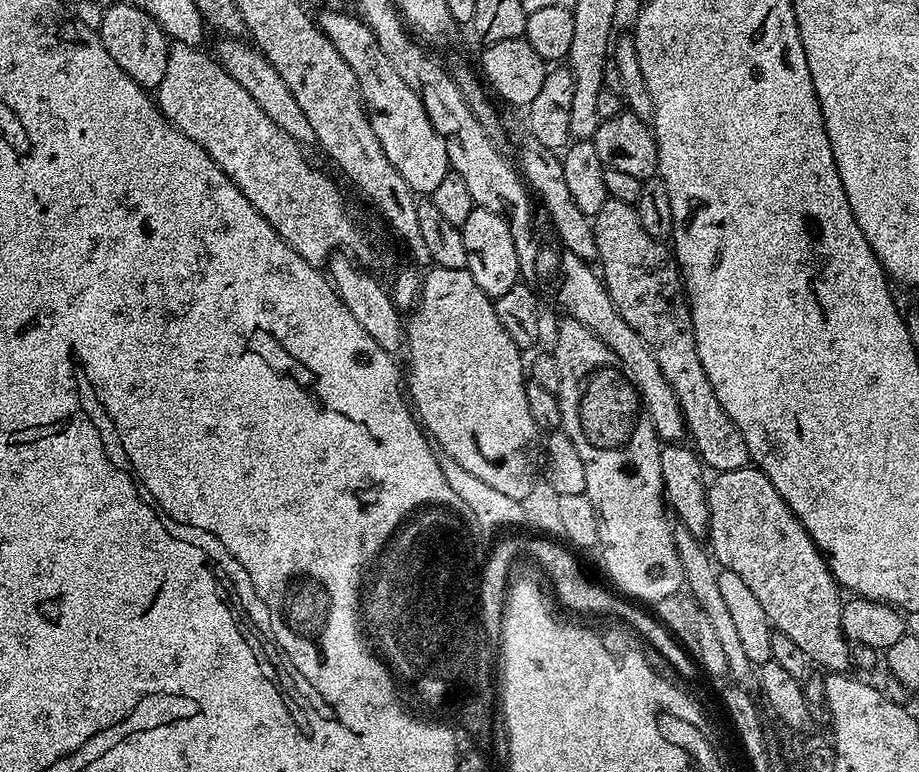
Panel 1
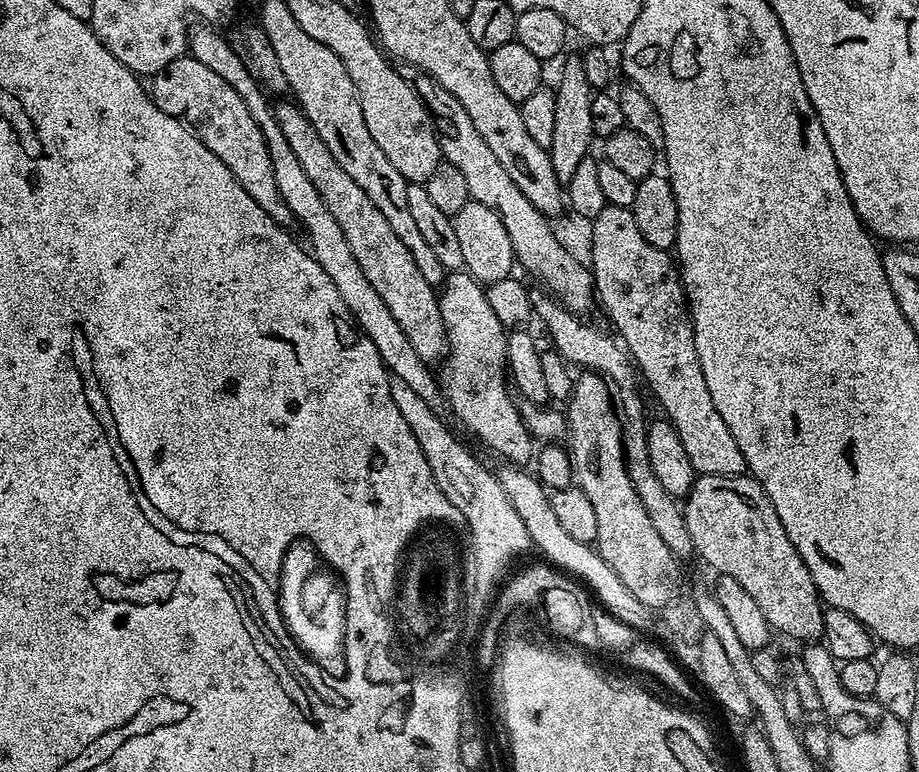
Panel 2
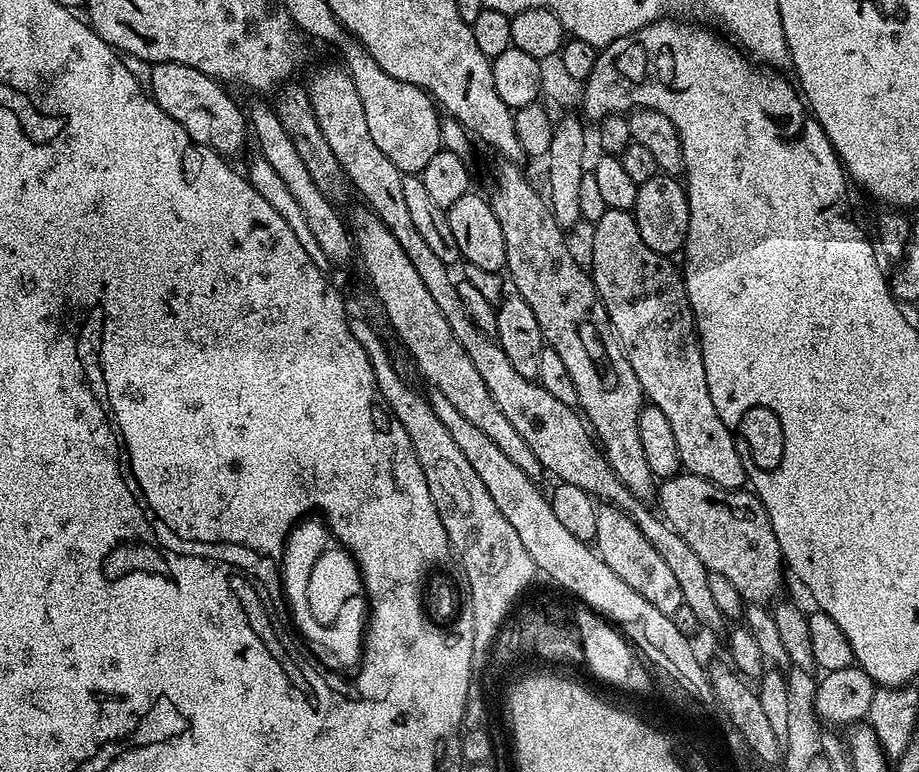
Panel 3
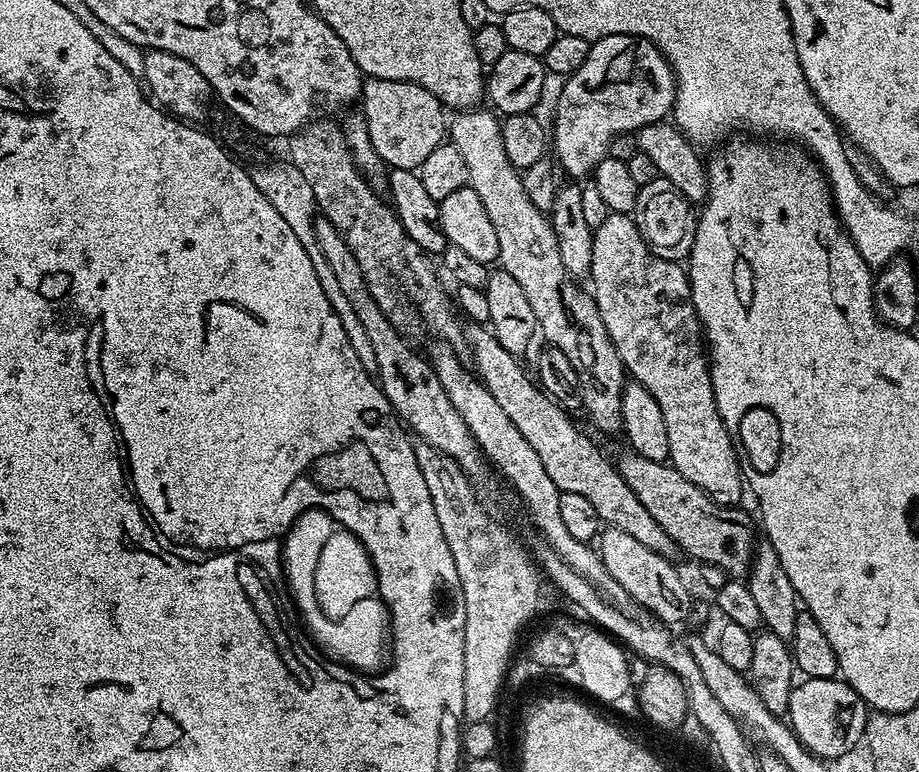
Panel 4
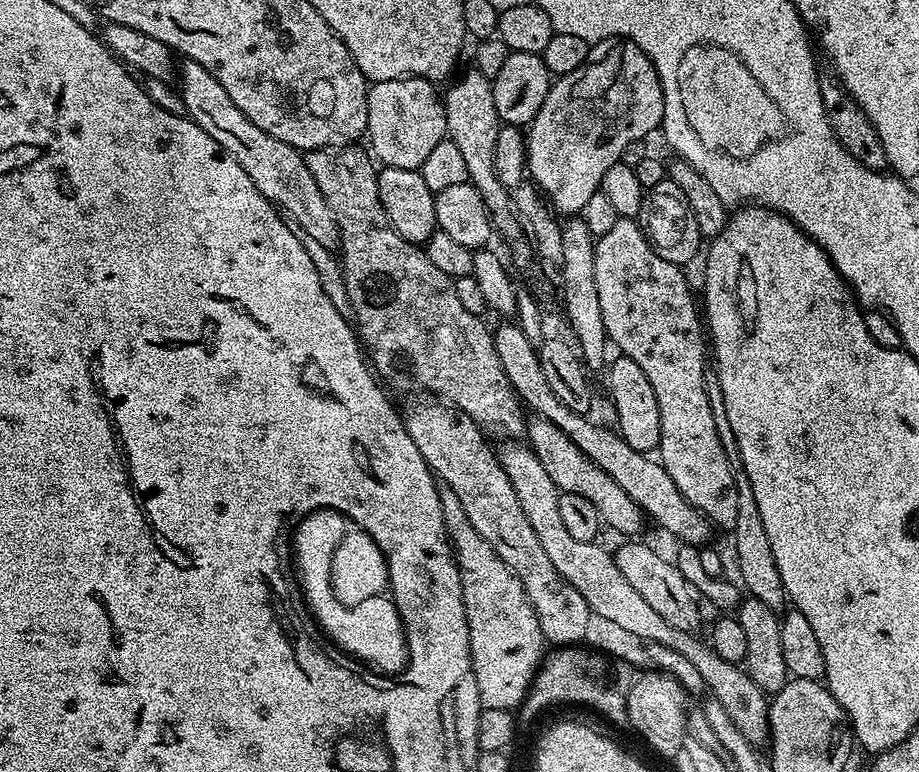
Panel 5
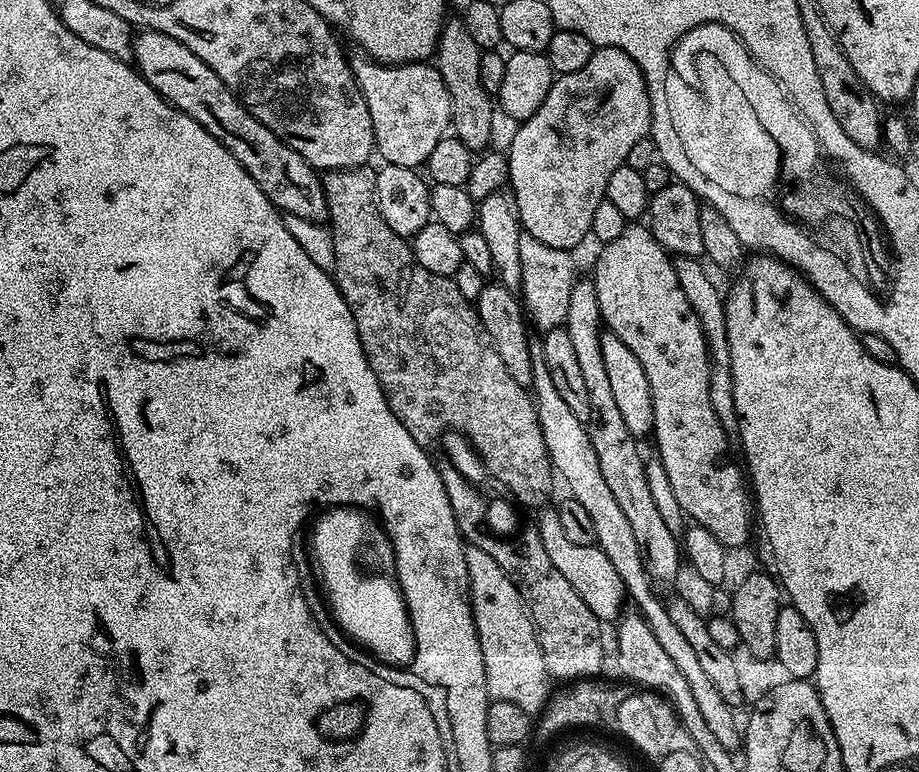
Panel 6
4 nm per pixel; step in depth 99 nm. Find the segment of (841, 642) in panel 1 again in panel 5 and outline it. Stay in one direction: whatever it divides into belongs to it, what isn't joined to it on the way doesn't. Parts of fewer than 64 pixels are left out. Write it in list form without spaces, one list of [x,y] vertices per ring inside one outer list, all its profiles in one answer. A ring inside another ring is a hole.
[[[509,322],[498,325],[494,328],[492,341],[498,350],[498,362],[502,362],[502,370],[510,386],[529,413],[535,414],[539,419],[554,422],[554,426],[558,426],[558,430],[562,430],[562,434],[566,434],[570,442],[574,442],[574,446],[582,450],[582,454],[591,464],[606,470],[606,474],[610,474],[610,478],[614,478],[614,482],[618,482],[618,486],[622,486],[622,490],[626,490],[626,494],[634,498],[634,502],[643,510],[645,517],[651,521],[653,519],[658,527],[665,528],[670,535],[677,536],[680,544],[704,546],[711,541],[708,539],[711,538],[712,532],[714,533],[713,525],[709,524],[708,519],[694,506],[690,506],[686,498],[682,498],[678,486],[674,486],[674,478],[666,474],[664,465],[659,459],[653,458],[647,452],[634,450],[634,446],[626,446],[619,431],[595,424],[594,421],[588,420],[592,418],[585,413],[572,412],[570,406],[563,404],[558,394],[550,390],[546,374],[542,374],[542,362],[537,345],[532,344],[530,338],[526,338],[526,334],[522,334],[519,324]]]

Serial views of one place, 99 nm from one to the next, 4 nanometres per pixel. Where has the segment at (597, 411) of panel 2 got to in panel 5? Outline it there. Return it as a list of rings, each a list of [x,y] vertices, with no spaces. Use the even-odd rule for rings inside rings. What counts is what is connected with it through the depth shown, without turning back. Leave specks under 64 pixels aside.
[[[624,542],[621,543],[624,545],[620,549],[615,549],[614,555],[618,570],[622,570],[626,582],[630,582],[630,586],[634,586],[634,590],[638,590],[638,594],[642,594],[642,599],[661,618],[666,618],[666,622],[670,622],[670,626],[678,626],[678,630],[695,633],[702,623],[693,587],[688,584],[675,563],[668,561],[667,564],[650,545],[636,543],[640,542]]]

